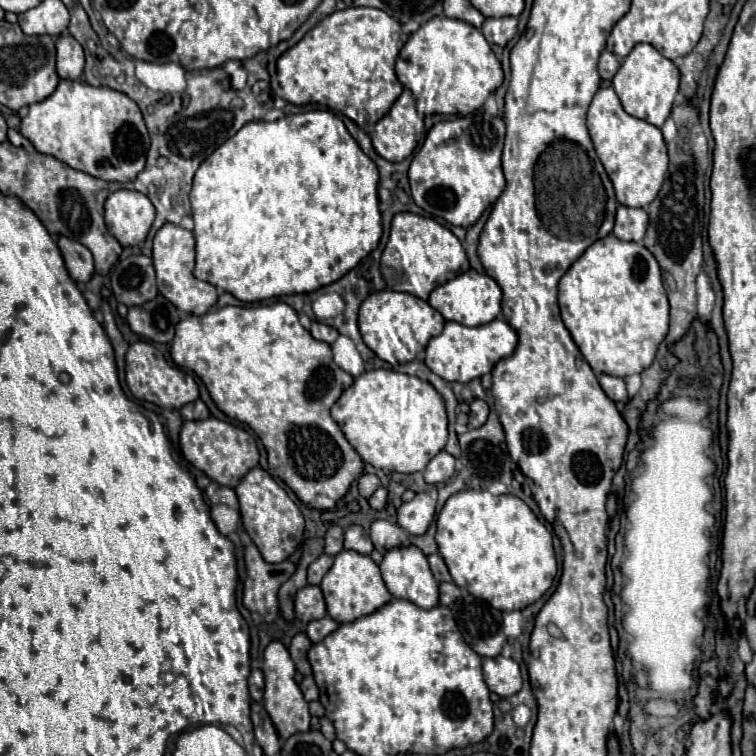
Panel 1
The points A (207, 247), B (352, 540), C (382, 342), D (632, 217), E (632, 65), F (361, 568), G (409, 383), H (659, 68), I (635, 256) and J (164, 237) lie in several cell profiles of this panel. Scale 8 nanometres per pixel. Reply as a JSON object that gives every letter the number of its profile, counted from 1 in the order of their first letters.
{"A":1,"B":2,"C":3,"D":4,"E":5,"F":6,"G":7,"H":5,"I":8,"J":9}

